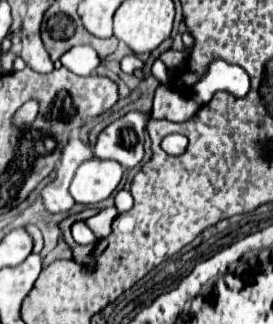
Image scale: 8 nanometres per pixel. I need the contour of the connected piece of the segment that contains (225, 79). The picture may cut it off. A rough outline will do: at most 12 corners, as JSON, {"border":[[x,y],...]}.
{"border":[[215,59],[192,88],[202,106],[226,90],[246,96],[250,78],[242,68]]}

